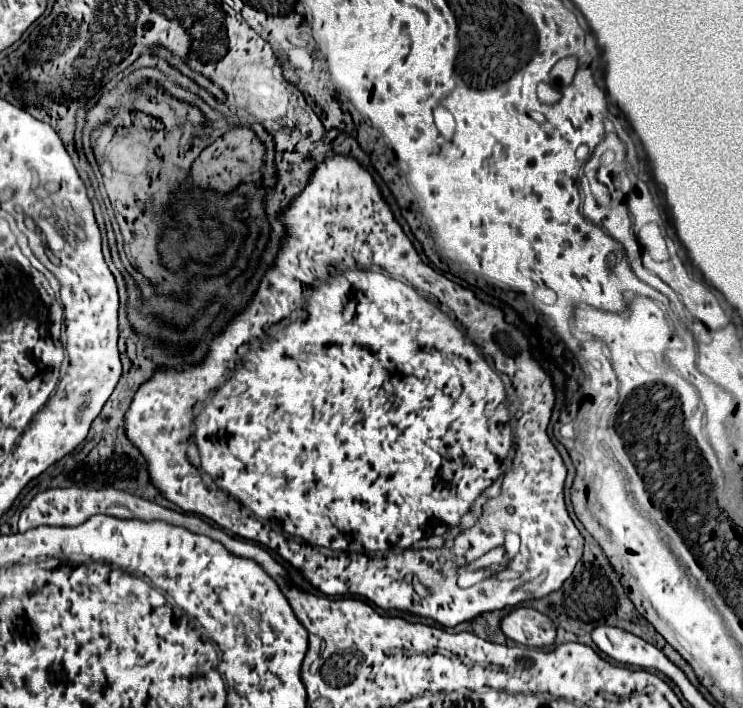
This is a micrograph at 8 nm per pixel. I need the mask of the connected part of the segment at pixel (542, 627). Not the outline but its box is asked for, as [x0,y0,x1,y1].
[502,607,556,647]

